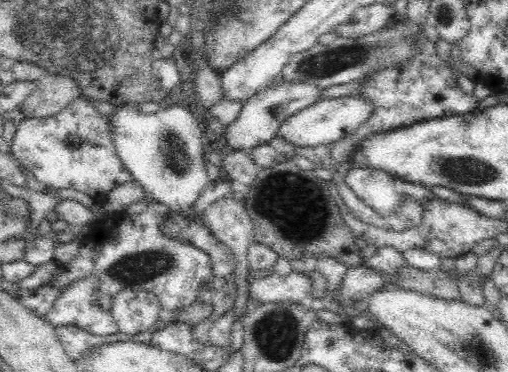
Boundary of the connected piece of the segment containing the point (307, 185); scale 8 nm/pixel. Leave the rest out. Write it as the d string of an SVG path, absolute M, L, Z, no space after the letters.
M280 158L272 166L260 169L255 181L248 187L245 199L245 209L252 221L251 237L253 241L269 246L276 254L287 259L299 257L314 257L319 260L323 257L335 257L343 261L347 267L361 265L360 250L355 245L355 238L351 230L345 227L341 220L339 206L331 197L326 187L326 181L317 178L313 170L299 168L295 163Z

